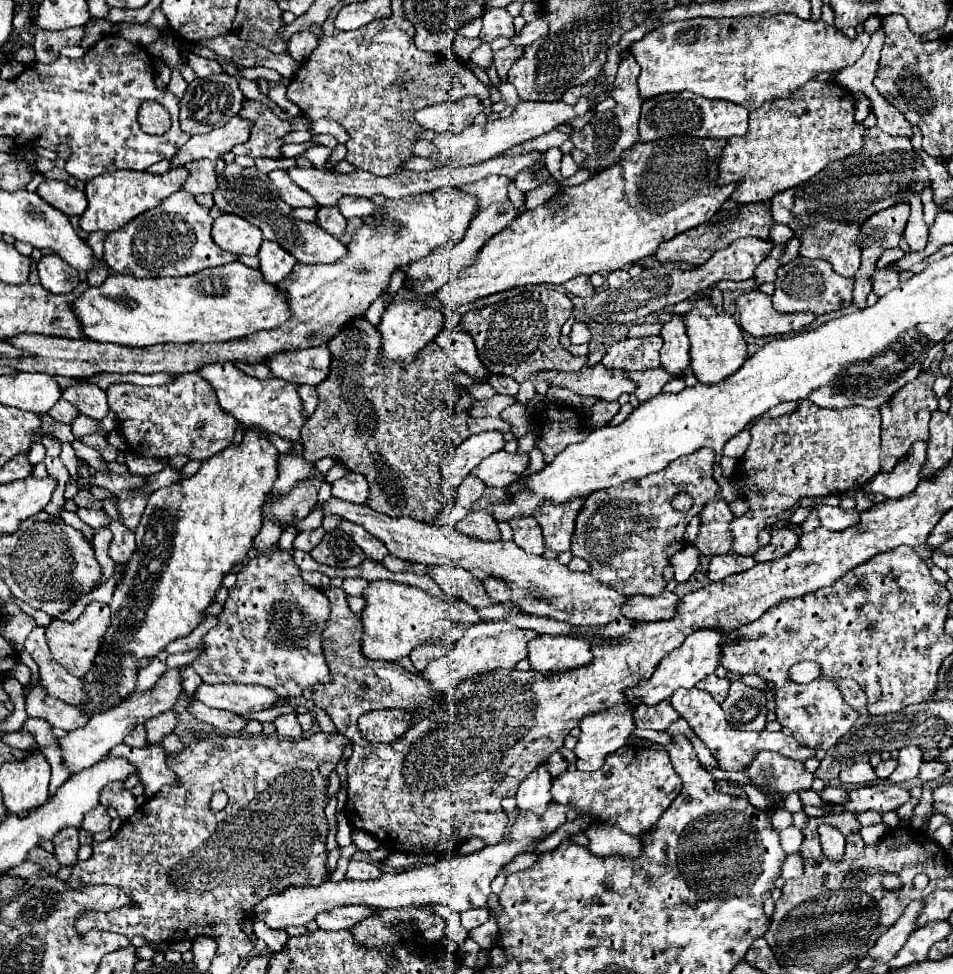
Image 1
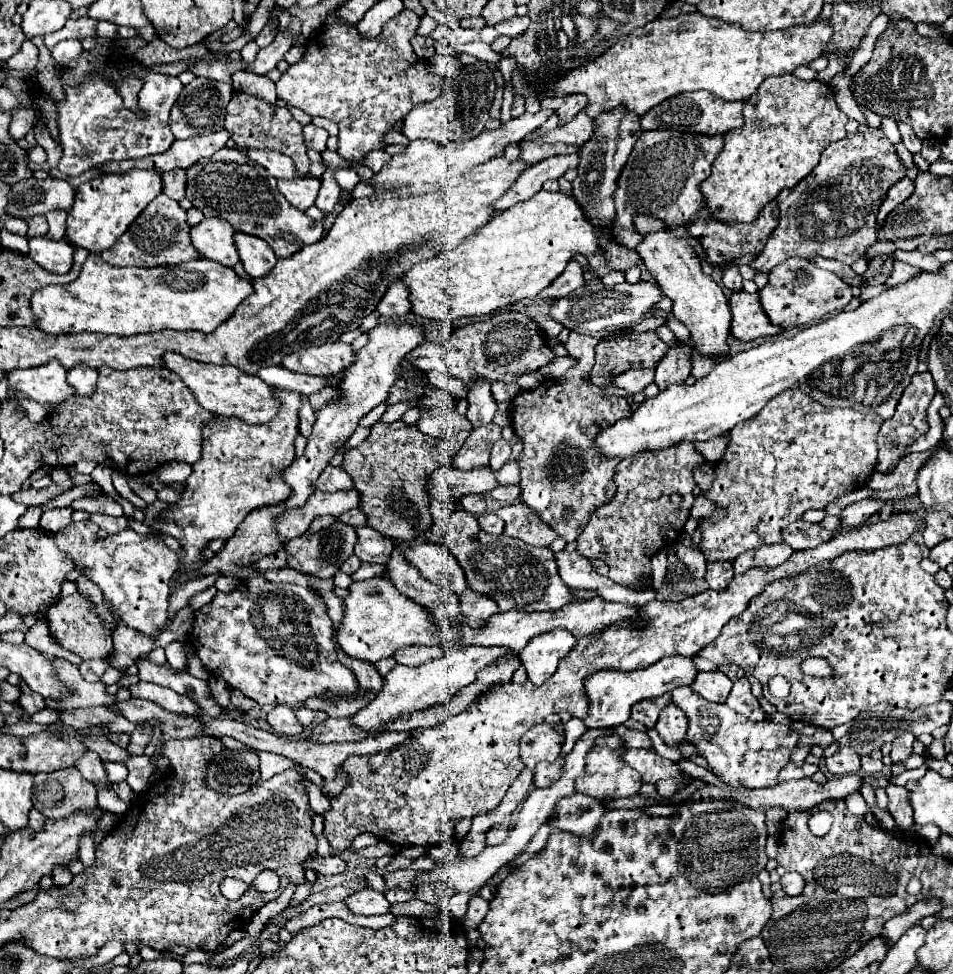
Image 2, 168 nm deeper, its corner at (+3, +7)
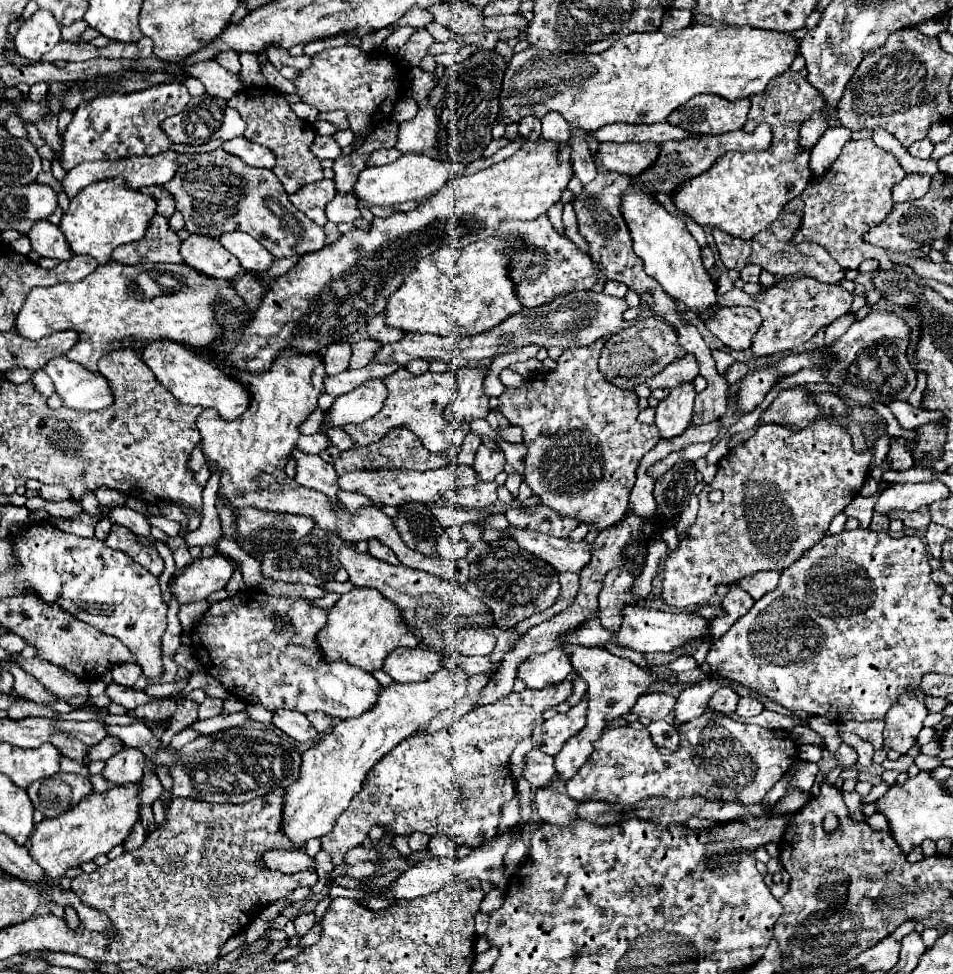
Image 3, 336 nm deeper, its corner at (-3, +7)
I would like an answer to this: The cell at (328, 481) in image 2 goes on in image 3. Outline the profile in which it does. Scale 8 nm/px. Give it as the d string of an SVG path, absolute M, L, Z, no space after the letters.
M294 449L290 457L296 461L296 477L294 479L300 485L310 487L310 489L320 489L322 493L332 497L332 501L338 501L338 497L336 497L338 477L336 477L332 463L326 463L324 459L320 459L320 455L302 453L300 449Z

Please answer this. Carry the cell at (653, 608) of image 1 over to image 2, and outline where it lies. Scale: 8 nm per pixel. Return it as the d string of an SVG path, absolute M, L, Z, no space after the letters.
M560 551L560 553L556 553L556 561L558 561L560 577L566 585L576 587L576 589L596 591L604 601L628 603L632 607L642 607L642 605L650 603L656 597L654 589L636 591L636 589L630 589L630 587L616 585L608 577L594 573L590 563L582 555L578 555L576 551L574 553Z

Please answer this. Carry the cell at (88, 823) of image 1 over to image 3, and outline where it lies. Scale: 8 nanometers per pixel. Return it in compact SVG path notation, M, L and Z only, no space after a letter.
M62 771L28 787L28 797L32 799L34 807L44 813L44 817L56 817L60 813L66 813L88 793L92 793L92 783L88 777Z

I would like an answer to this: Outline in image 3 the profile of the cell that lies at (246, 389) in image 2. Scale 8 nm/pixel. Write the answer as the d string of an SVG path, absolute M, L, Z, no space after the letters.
M152 341L142 349L142 361L150 367L154 377L180 401L188 405L212 407L224 419L236 419L248 409L248 391L238 383L232 381L222 369L218 369L212 361L176 345L172 341Z

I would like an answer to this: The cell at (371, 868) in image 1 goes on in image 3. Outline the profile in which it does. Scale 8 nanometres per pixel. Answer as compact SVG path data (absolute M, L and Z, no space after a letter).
M270 849L262 855L260 863L266 869L282 871L282 873L298 873L298 871L314 869L314 859L308 857L304 851L292 853L292 851L282 851L282 849Z

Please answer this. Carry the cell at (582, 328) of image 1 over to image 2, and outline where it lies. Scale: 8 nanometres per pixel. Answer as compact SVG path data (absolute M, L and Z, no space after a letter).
M570 331L566 349L568 355L578 359L578 365L568 369L558 381L548 379L532 391L520 391L512 401L512 427L524 441L518 457L520 499L566 541L574 541L590 513L614 497L614 469L618 463L602 461L594 453L594 437L630 415L630 405L624 397L602 397L600 387L584 381L594 365L596 345L596 337Z

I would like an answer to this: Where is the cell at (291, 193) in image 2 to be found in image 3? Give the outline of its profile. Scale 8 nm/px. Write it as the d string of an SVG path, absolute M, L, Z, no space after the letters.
M322 179L312 185L306 185L304 189L300 189L300 193L290 195L290 201L298 211L310 217L316 225L324 227L328 221L324 207L334 195L336 195L336 183L330 179Z

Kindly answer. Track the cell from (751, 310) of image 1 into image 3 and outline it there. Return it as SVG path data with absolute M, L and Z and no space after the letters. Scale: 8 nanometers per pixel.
M726 307L706 321L708 331L728 349L744 351L760 327L760 313L754 307Z

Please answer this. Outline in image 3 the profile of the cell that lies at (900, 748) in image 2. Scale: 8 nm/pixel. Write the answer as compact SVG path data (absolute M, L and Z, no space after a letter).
M908 689L904 695L900 695L900 703L894 705L884 717L884 745L904 755L914 745L926 715L926 705L916 699L914 691Z

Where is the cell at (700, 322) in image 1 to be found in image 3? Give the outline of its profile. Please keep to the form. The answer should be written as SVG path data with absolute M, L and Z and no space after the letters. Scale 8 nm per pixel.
M628 189L628 193L622 195L620 211L630 229L630 235L634 241L634 253L644 263L644 271L650 277L654 277L668 295L682 301L690 311L694 311L698 315L708 313L710 307L718 299L716 285L710 281L710 277L702 265L700 245L690 235L684 221L680 221L676 215L668 213L654 199L654 195L648 195L640 189Z

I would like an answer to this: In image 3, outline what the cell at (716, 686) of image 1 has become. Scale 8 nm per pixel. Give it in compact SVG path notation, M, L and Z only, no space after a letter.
M722 687L722 689L718 689L718 691L712 695L712 699L710 699L710 709L724 711L724 713L736 711L738 699L740 699L740 697L738 697L730 687Z

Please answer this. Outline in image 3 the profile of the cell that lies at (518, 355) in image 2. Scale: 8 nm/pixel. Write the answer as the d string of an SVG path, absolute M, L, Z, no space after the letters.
M484 367L458 371L458 395L444 409L446 421L470 423L474 419L484 419L488 415L490 397L482 389L486 375L488 375L488 369L484 369Z

